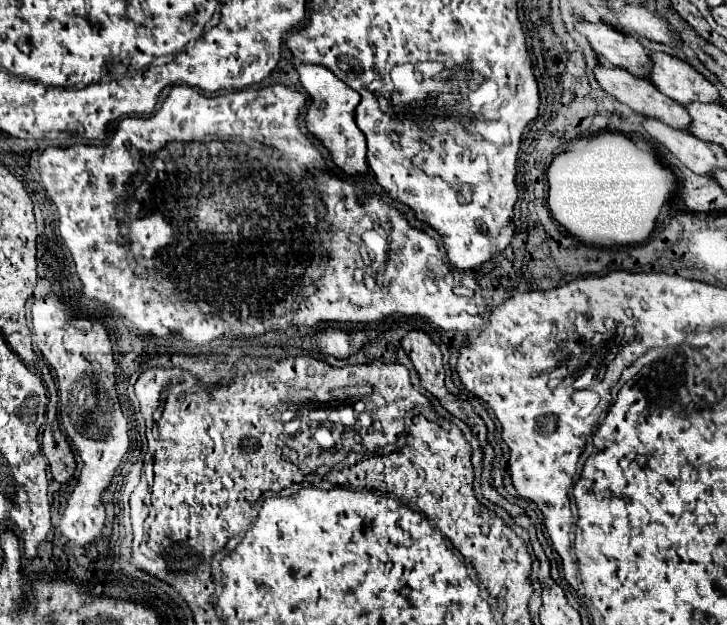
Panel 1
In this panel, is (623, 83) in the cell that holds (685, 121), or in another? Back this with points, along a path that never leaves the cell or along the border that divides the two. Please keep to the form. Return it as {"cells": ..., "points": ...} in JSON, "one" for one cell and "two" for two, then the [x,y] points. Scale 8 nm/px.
{"cells":"one","points":[[652,104]]}

